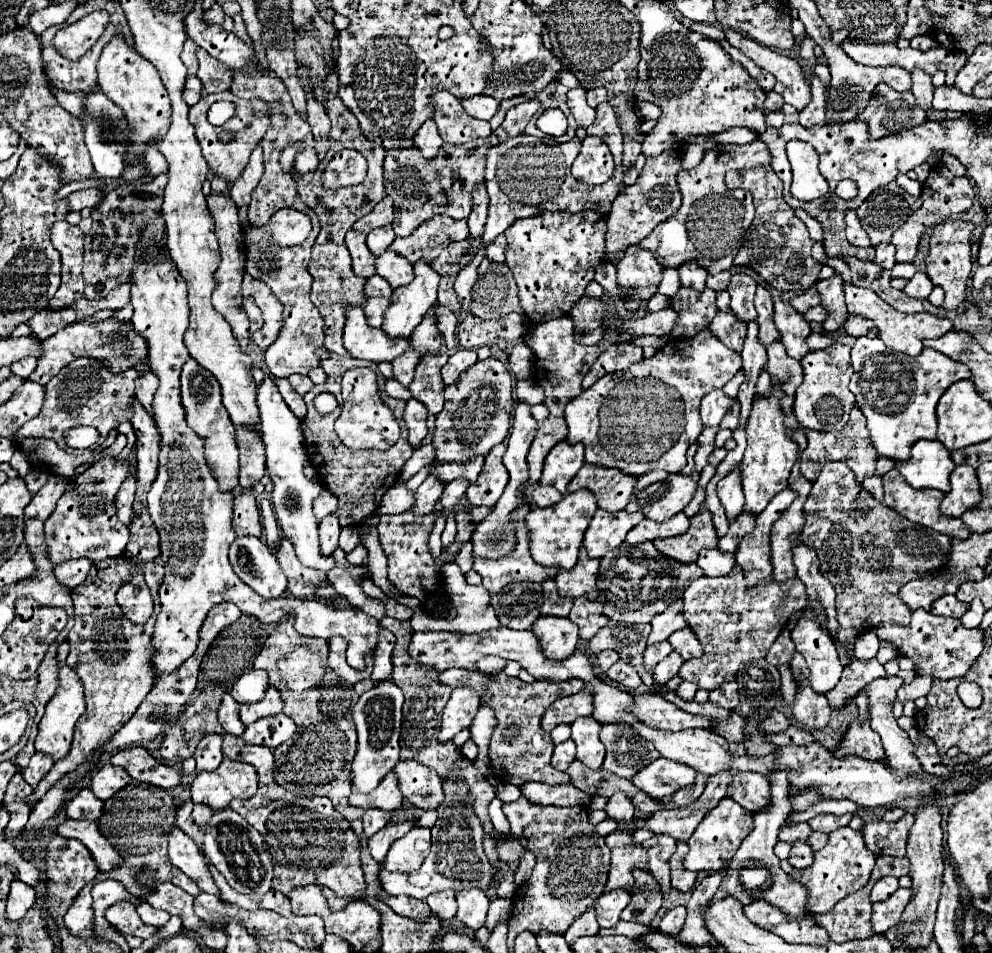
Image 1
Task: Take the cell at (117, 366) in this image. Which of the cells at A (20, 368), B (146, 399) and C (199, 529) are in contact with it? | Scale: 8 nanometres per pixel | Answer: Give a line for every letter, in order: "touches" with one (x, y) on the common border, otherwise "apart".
A: touches (34, 370)
B: touches (140, 365)
C: touches (145, 341)

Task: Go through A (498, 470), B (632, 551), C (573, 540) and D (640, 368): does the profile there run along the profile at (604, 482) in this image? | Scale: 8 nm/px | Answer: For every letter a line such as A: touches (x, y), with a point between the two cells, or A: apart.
A: apart
B: apart
C: touches (590, 493)
D: touches (611, 467)

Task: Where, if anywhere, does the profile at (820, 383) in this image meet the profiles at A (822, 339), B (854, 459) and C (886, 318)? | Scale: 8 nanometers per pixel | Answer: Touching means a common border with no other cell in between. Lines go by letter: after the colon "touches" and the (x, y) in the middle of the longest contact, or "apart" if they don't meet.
A: touches (822, 349)
B: touches (848, 419)
C: apart

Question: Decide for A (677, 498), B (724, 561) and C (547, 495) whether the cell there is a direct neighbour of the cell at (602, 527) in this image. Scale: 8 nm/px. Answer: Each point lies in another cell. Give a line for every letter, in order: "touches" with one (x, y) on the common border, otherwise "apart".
A: touches (635, 511)
B: apart
C: apart

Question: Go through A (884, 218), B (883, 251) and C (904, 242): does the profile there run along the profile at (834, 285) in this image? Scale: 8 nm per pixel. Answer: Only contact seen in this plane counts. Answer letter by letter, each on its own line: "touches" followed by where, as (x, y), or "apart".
A: apart
B: apart
C: apart

